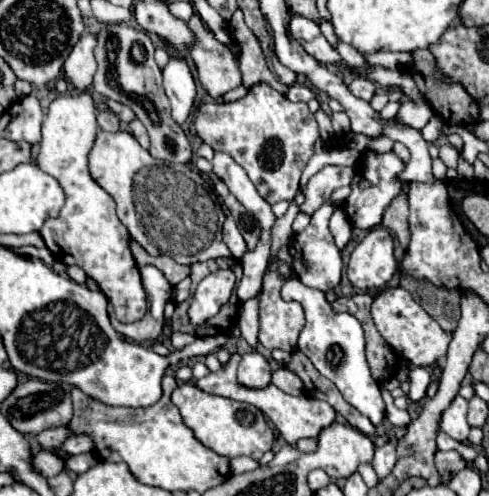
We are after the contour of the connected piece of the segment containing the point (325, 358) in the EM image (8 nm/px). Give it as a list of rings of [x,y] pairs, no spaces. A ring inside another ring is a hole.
[[[289,278],[283,288],[281,288],[281,298],[283,300],[297,300],[303,310],[307,324],[301,330],[299,336],[299,350],[313,362],[313,366],[329,378],[337,390],[343,394],[343,398],[357,408],[363,416],[367,416],[375,426],[379,426],[385,418],[385,402],[379,394],[379,384],[371,378],[367,360],[365,360],[365,338],[363,338],[363,328],[357,318],[345,312],[335,312],[331,304],[325,298],[325,292],[313,290],[305,286],[299,278]]]

